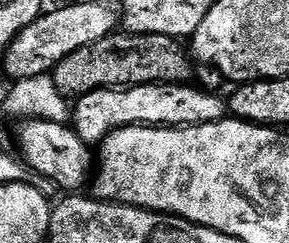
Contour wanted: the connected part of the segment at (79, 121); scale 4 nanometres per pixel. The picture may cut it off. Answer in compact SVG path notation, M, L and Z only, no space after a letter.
M147 83L137 87L98 89L75 100L70 119L84 143L99 145L105 137L123 127L192 127L196 123L217 123L225 118L226 103L223 98L188 86L192 85Z

